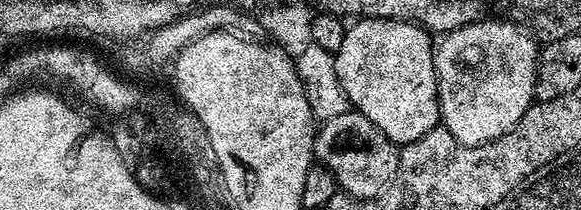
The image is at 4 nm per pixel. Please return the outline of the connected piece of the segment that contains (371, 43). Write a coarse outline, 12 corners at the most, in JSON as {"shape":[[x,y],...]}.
{"shape":[[358,19],[334,52],[349,104],[394,144],[440,123],[433,36]]}

